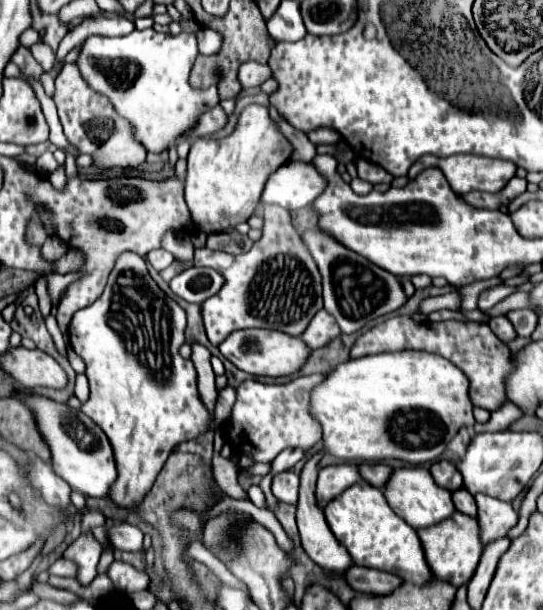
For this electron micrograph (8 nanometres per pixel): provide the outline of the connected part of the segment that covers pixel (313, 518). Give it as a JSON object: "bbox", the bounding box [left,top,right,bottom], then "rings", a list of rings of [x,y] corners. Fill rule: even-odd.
{"bbox":[296,453,352,573],"rings":[[[316,453],[314,457],[308,459],[308,463],[304,465],[302,473],[300,473],[300,501],[298,501],[298,511],[296,511],[296,523],[298,523],[298,531],[300,531],[300,539],[302,539],[302,549],[306,551],[306,555],[320,567],[336,571],[336,573],[346,573],[348,567],[352,567],[352,557],[348,555],[348,551],[336,541],[336,537],[332,535],[332,531],[328,529],[328,523],[324,519],[322,509],[316,503],[316,475],[318,475],[318,459],[322,453]]]}

